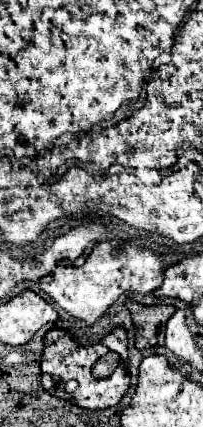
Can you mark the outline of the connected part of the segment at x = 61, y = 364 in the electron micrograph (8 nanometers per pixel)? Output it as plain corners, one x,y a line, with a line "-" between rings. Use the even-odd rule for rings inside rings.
115,327
111,333
103,335
97,343
83,347
69,331
65,329
51,329
47,331
47,335
43,337
45,343
45,351
41,357
41,375
43,375
43,387
57,395
59,399
67,399
75,405
83,405
87,409
107,409
117,405
123,395
129,389
129,357
127,357
127,333
123,327
-
107,351
115,351
121,355
121,363
117,365
117,369
105,377
105,379
95,379
91,375
91,365
105,355

